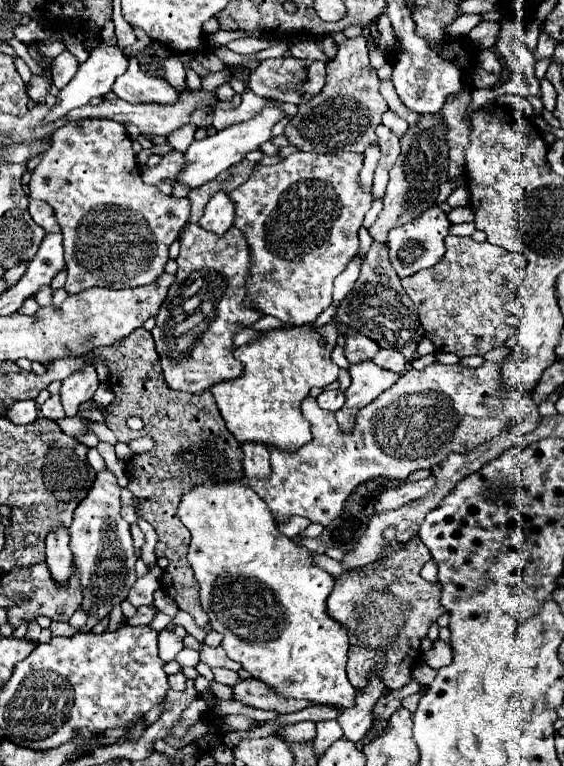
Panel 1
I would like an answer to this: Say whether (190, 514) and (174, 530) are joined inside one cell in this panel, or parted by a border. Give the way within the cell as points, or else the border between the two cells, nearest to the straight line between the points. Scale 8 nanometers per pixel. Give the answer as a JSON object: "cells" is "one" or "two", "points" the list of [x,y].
{"cells":"two","points":[[186,490],[184,496],[180,497],[178,517],[190,532],[187,560],[199,585],[202,605]]}

